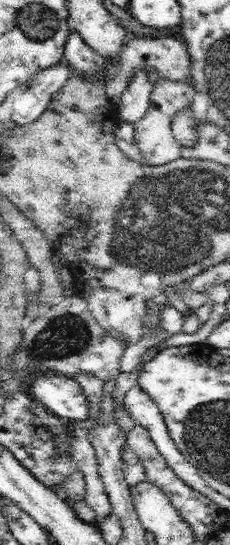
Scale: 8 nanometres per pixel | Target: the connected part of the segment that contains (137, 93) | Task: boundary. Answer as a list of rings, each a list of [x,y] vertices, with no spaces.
[[[139,68],[131,76],[120,102],[116,104],[119,120],[134,124],[147,114],[152,91],[148,73],[146,68]]]

